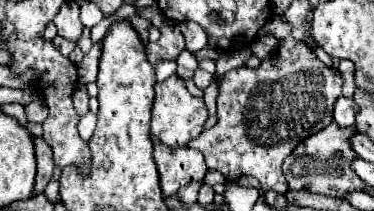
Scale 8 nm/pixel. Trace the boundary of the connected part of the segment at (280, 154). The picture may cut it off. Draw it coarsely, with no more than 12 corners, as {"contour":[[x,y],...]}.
{"contour":[[273,16],[189,148],[285,194],[283,160],[333,120],[341,74]]}

